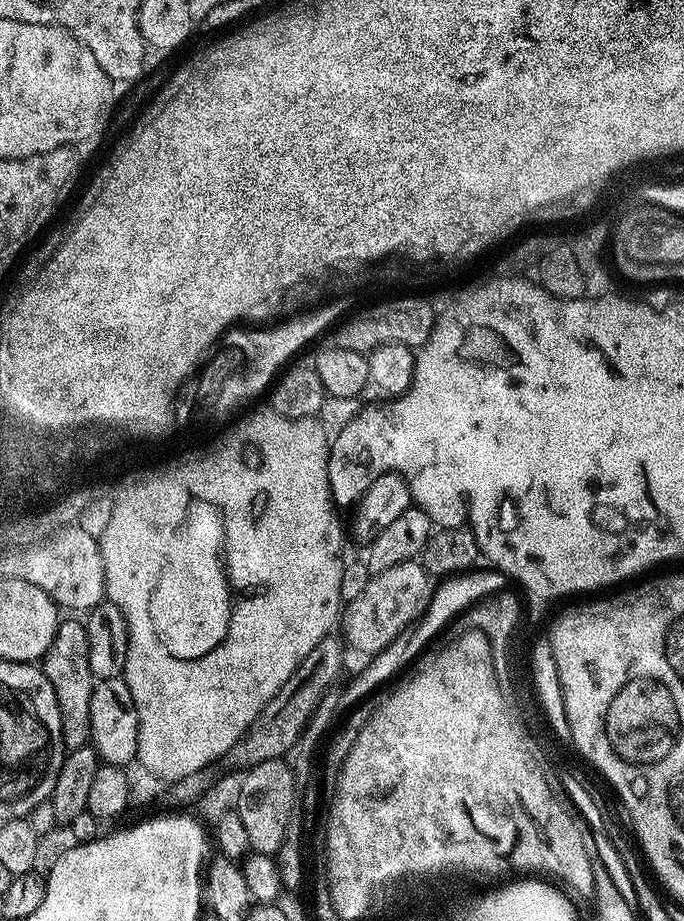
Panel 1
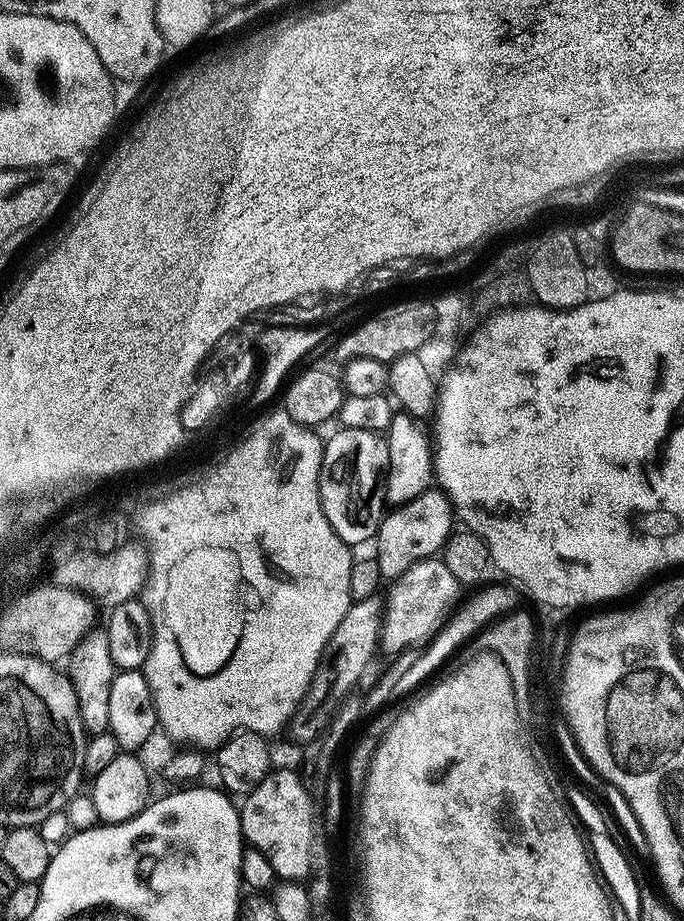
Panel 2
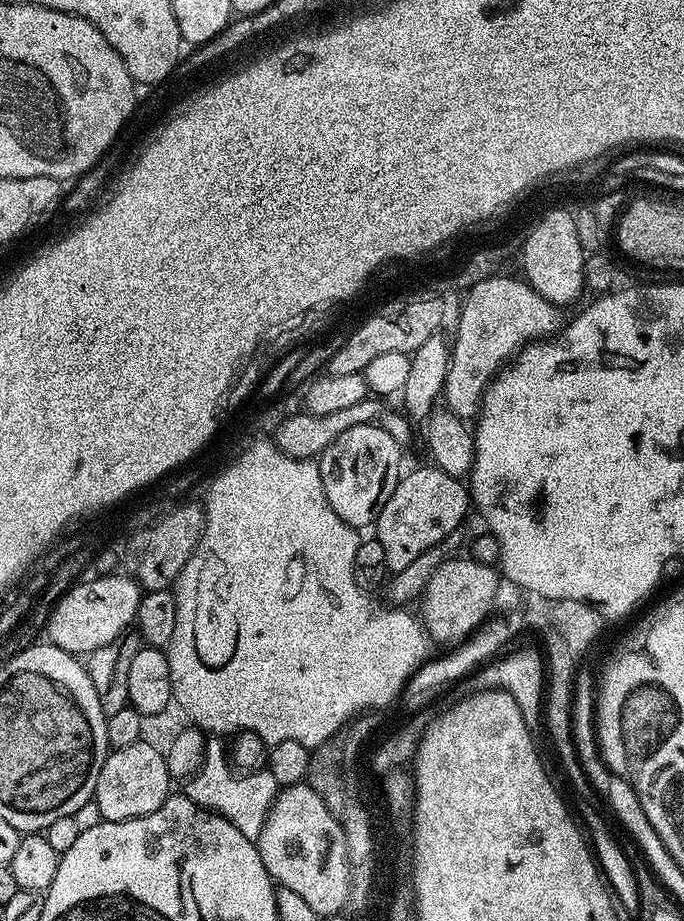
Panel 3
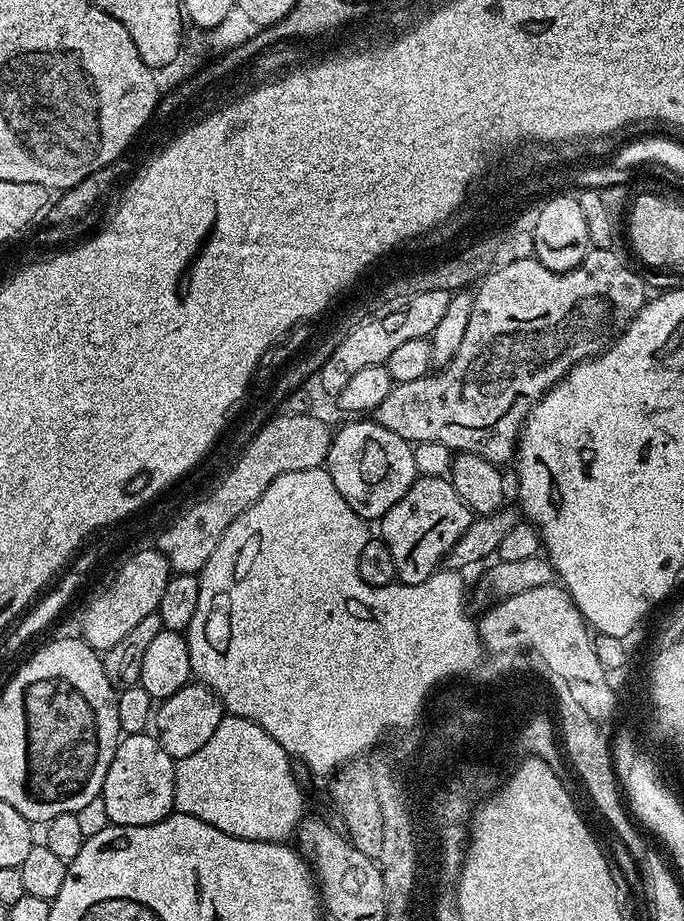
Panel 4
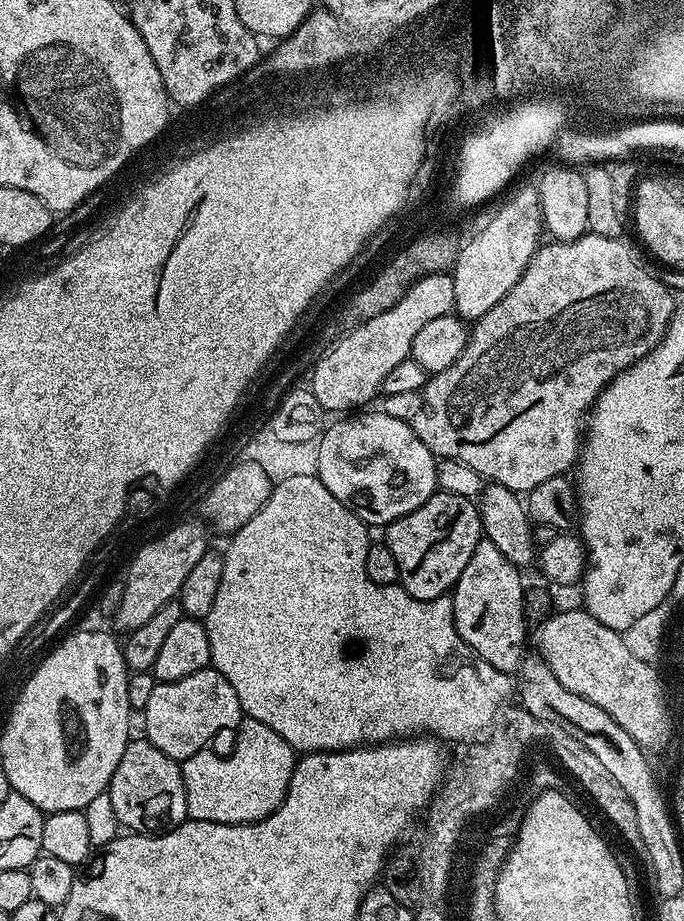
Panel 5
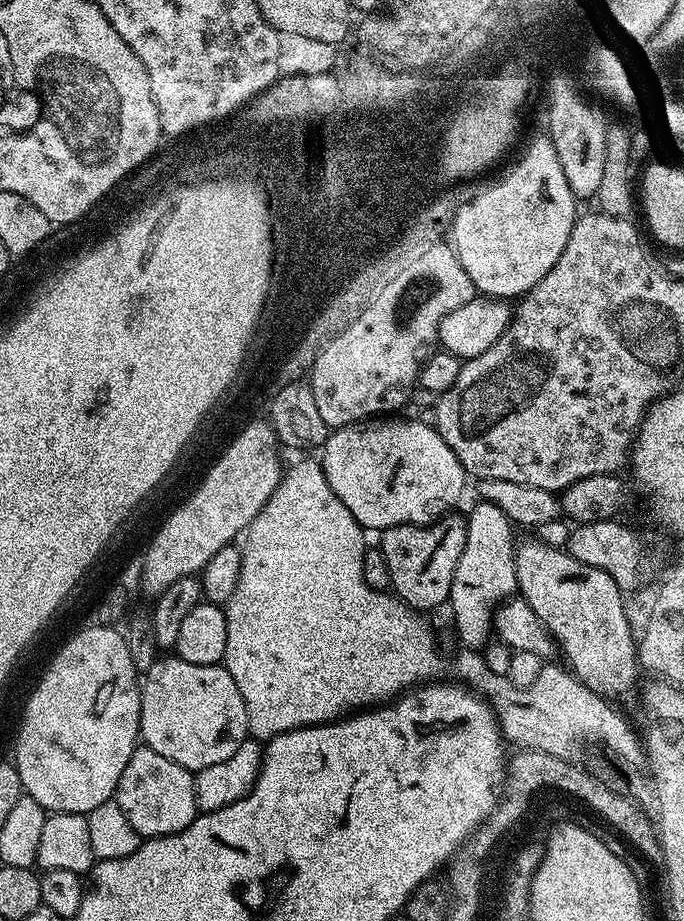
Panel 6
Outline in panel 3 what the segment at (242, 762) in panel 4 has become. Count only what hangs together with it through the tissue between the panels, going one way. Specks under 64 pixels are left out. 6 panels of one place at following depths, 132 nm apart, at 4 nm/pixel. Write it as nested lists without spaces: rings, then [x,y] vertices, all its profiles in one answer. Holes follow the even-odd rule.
[[[218,736],[207,739],[203,763],[197,773],[187,779],[184,794],[194,803],[226,817],[251,840],[259,839],[280,785],[268,770],[236,773],[229,760],[227,745],[224,746],[221,740]]]

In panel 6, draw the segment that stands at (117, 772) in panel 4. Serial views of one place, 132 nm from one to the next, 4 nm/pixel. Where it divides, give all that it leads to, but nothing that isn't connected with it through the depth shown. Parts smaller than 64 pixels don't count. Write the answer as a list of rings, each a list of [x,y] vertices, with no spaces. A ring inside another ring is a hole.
[[[137,746],[134,754],[130,754],[130,762],[126,762],[126,770],[122,770],[122,778],[118,778],[114,799],[118,802],[118,806],[122,806],[122,814],[126,814],[130,826],[134,826],[140,837],[169,836],[186,830],[186,826],[190,826],[190,822],[198,815],[195,780],[195,775],[178,762],[164,758],[157,751],[145,746]]]

